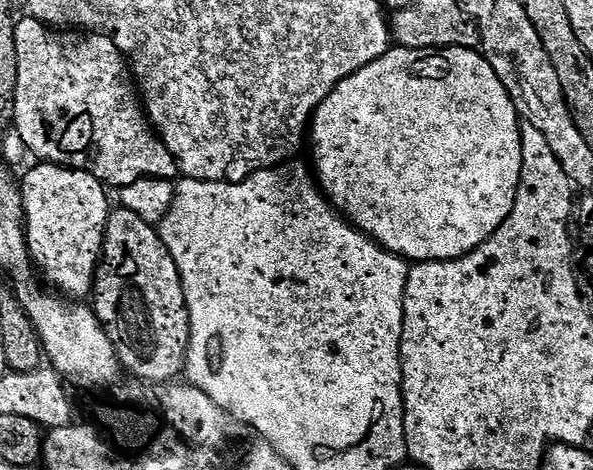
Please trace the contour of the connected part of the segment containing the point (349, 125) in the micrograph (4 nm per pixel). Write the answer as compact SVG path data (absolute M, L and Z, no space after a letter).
M394 46L383 57L371 61L371 65L339 81L339 85L335 85L332 93L317 107L311 120L315 179L321 188L321 194L333 204L333 208L383 249L414 264L463 258L491 238L512 213L520 187L520 171L523 169L521 124L522 120L512 98L480 50L472 47L407 49Z

